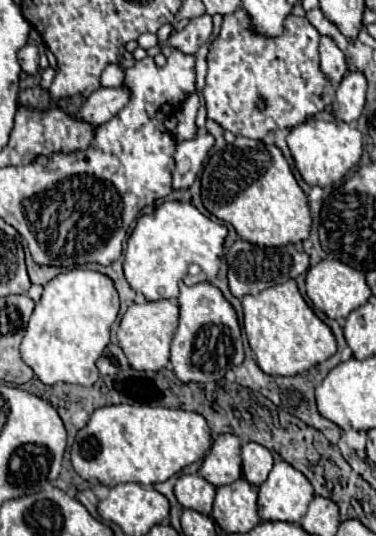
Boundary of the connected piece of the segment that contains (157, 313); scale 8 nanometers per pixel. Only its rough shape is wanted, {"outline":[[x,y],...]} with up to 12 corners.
{"outline":[[171,300],[133,304],[117,342],[131,368],[170,362],[179,308]]}

